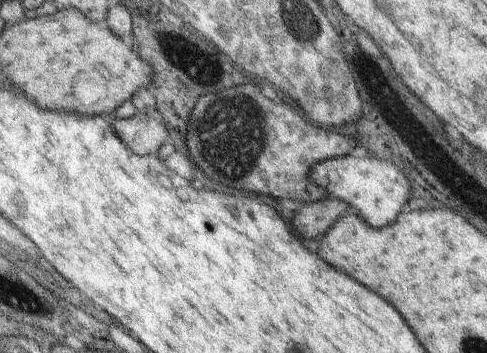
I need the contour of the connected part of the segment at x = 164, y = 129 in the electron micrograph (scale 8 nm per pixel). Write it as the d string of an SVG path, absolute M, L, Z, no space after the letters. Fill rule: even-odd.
M143 110L130 119L116 119L114 129L125 142L129 140L131 148L141 156L159 152L171 138L169 127Z

